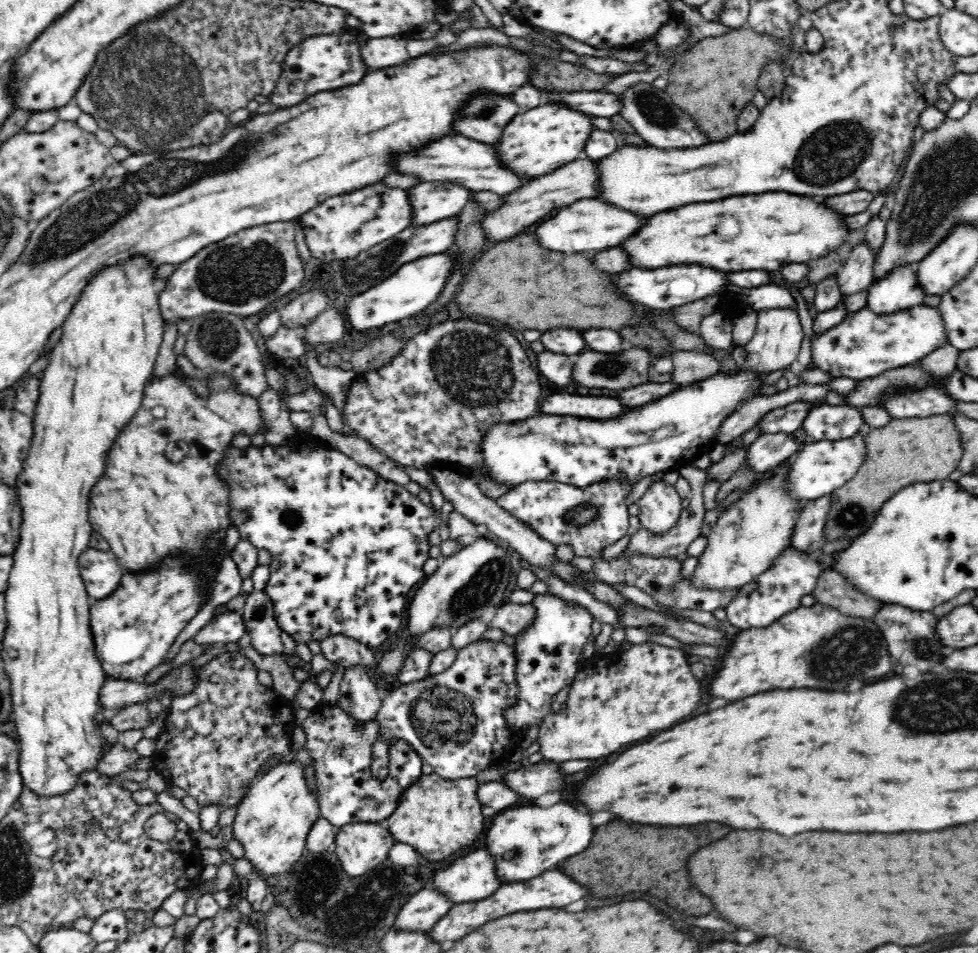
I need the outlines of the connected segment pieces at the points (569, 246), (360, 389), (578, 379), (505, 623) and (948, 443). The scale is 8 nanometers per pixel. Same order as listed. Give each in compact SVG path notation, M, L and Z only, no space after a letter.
M576 200L574 204L560 208L558 214L550 220L550 226L538 226L536 236L538 242L544 248L558 250L558 252L590 252L590 250L608 250L614 246L620 246L624 240L634 236L642 226L646 218L626 212L622 208L616 208L612 204L600 202L600 200Z
M446 320L409 336L401 352L384 366L354 376L342 406L342 434L367 440L402 467L426 471L430 467L452 466L470 476L484 496L497 502L514 487L494 483L485 476L487 468L481 442L494 425L515 423L541 414L540 378L522 344L506 330L474 320Z
M629 346L622 353L582 352L578 358L574 358L573 382L586 386L586 388L608 388L608 390L620 390L632 388L639 384L648 383L650 374L650 358L652 354L642 348Z
M506 601L489 622L489 627L498 628L507 635L519 635L534 624L536 615L533 603L516 604Z
M952 414L928 418L892 419L886 426L872 429L866 436L865 462L856 476L831 494L825 537L836 540L850 536L855 539L871 525L882 505L908 484L946 480L959 468L962 458L960 432Z

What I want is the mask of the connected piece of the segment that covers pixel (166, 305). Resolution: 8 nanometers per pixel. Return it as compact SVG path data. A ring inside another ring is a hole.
M293 219L246 228L228 239L208 244L181 263L159 293L165 324L206 313L252 316L280 296L300 288L305 268L296 251L297 224L298 220Z

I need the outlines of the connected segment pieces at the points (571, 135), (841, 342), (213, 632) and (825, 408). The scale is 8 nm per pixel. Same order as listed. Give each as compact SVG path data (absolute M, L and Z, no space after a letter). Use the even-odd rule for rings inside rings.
M545 102L527 111L519 112L506 125L496 144L501 162L520 176L536 178L578 159L585 150L589 134L596 129L592 116L584 114L563 102Z
M924 303L878 315L866 304L823 333L812 340L811 358L816 366L835 378L854 380L870 378L888 368L914 364L949 343L940 311L936 306Z
M226 609L213 615L204 626L195 634L195 641L204 645L215 643L222 645L228 642L238 642L247 633L243 614Z
M822 405L813 408L803 420L802 428L809 439L842 440L859 432L865 423L856 407L846 405Z

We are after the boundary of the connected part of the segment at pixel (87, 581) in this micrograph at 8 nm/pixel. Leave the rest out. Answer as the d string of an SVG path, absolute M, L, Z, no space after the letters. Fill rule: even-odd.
M86 548L78 556L78 567L88 596L93 601L108 598L120 586L120 578L124 574L118 558L112 552L92 548Z

